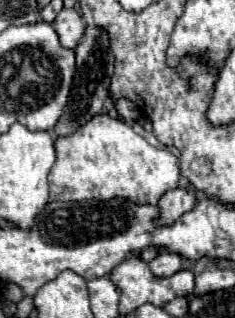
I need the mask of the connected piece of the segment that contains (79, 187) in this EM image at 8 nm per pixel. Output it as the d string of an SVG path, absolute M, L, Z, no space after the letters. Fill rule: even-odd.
M96 115L68 137L56 137L56 163L48 175L52 201L108 201L114 197L132 203L156 205L164 191L180 185L180 165L172 151L152 147L126 123Z

